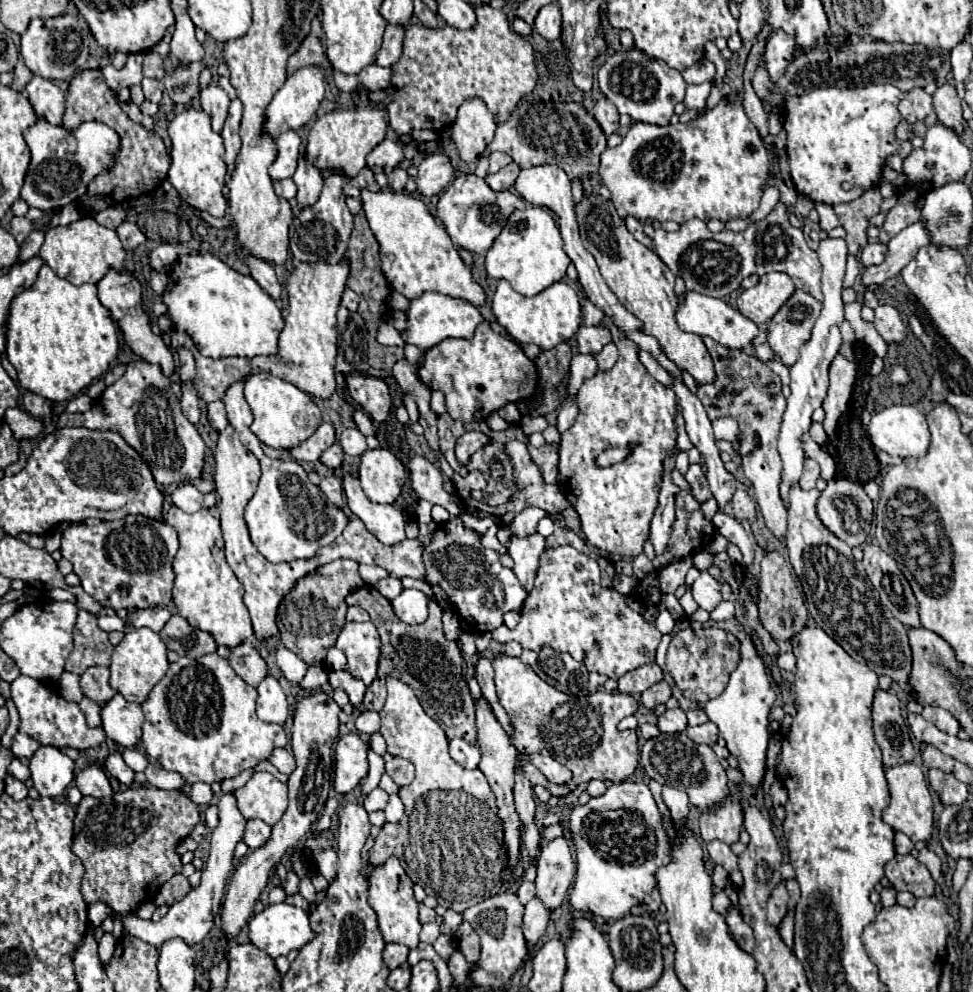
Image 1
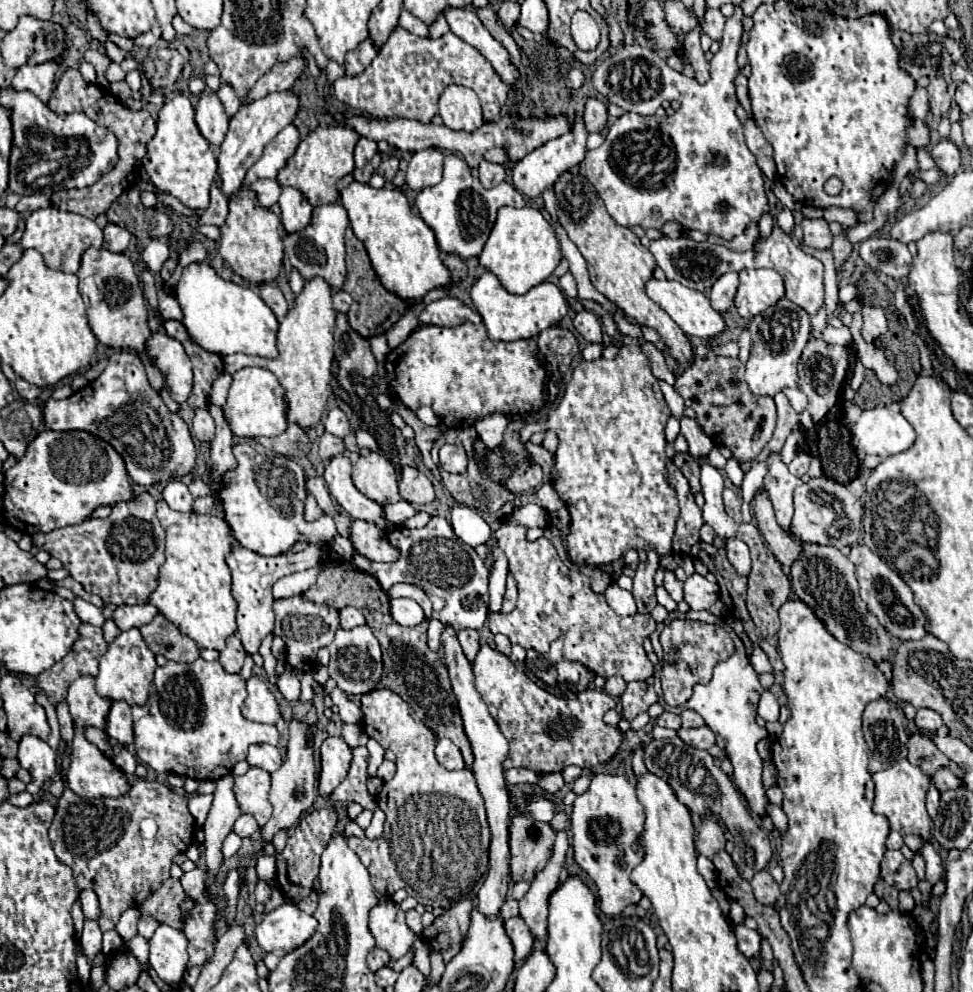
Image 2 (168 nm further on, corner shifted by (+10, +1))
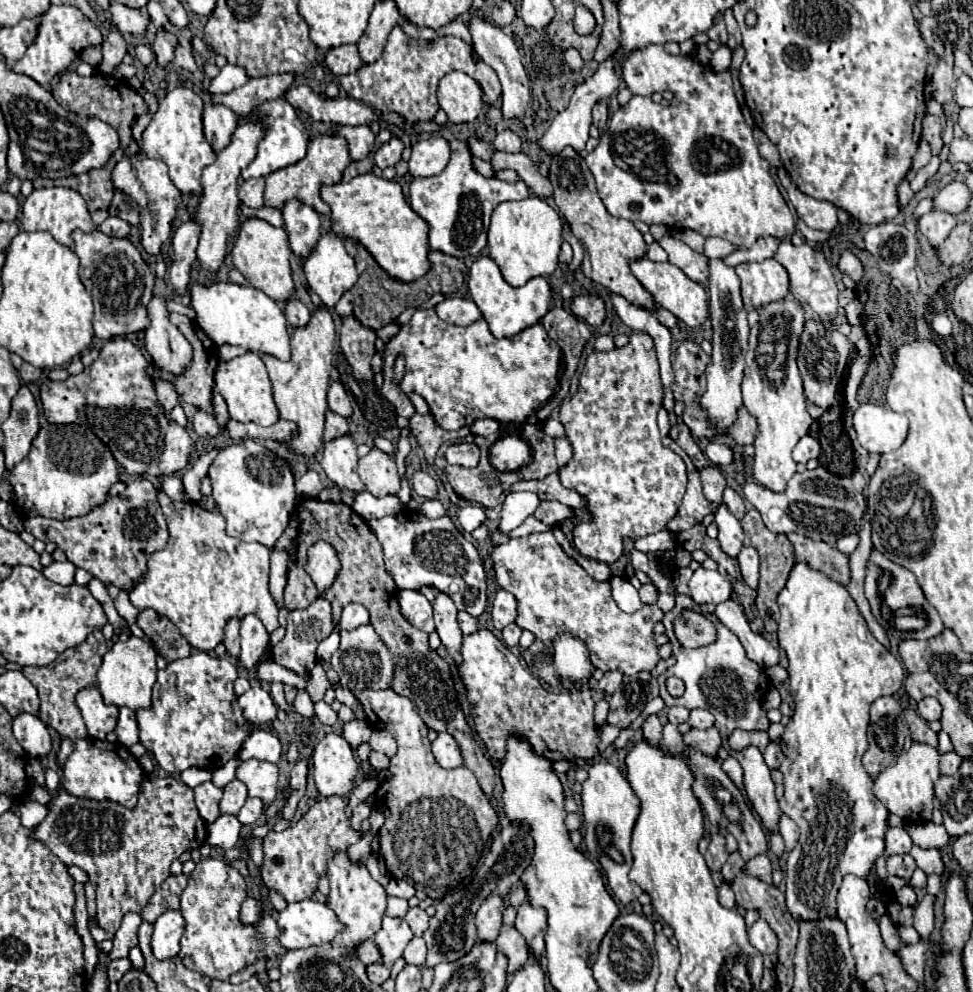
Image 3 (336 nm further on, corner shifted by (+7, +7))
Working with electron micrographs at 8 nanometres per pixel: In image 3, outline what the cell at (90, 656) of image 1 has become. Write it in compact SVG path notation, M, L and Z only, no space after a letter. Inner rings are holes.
M95 629L81 645L67 649L61 653L49 667L23 667L23 675L37 687L39 697L41 697L41 711L39 717L53 727L59 735L69 737L69 739L81 739L87 737L87 727L85 721L75 705L75 693L83 687L89 687L97 681L97 669L101 665L101 659L107 651L105 637L99 629Z

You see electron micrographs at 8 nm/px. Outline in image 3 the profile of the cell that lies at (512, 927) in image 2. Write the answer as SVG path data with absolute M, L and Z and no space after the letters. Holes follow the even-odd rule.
M513 925L501 927L501 933L497 937L497 949L503 951L509 959L509 967L507 967L509 975L515 973L519 967L523 967L529 959L529 945Z

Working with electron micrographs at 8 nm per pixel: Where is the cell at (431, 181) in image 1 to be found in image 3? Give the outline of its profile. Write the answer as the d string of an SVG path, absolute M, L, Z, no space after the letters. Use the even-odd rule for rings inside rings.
M441 135L419 139L413 145L409 173L413 177L435 177L449 163L449 143Z

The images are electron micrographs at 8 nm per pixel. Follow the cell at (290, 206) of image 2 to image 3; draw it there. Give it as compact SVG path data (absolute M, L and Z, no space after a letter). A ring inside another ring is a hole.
M299 199L287 201L281 211L293 253L305 257L305 251L309 251L309 247L317 243L317 235L321 235L319 213L313 207L301 203Z

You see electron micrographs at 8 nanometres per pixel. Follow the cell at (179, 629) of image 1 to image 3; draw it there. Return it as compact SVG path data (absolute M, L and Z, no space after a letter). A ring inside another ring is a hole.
M145 609L137 617L137 625L153 641L155 651L165 661L171 663L171 661L185 659L191 655L191 645L165 615L159 615L153 609Z

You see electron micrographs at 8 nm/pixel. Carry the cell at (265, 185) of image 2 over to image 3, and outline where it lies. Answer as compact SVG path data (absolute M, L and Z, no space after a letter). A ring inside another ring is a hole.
M265 177L247 179L239 187L239 199L241 199L241 203L245 203L251 209L265 207L265 203L263 203L263 189L265 189Z

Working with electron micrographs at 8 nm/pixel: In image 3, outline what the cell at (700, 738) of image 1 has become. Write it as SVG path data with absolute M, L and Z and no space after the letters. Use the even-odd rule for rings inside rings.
M715 727L711 729L691 729L689 733L683 735L683 741L693 747L695 751L701 751L705 755L711 755L715 757L717 755L717 749L721 747L721 737L719 737L719 731Z

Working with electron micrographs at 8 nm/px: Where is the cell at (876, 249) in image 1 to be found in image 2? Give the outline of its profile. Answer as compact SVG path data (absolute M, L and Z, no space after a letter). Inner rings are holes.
M872 235L870 239L860 243L860 257L876 273L894 279L904 279L906 273L910 271L910 261L912 261L912 255L902 241L894 241L878 235Z

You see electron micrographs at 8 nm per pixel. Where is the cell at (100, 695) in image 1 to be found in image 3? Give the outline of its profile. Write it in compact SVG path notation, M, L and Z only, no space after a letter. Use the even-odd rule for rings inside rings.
M89 685L75 695L75 703L87 723L89 737L105 739L117 725L117 705L105 705L99 689Z

